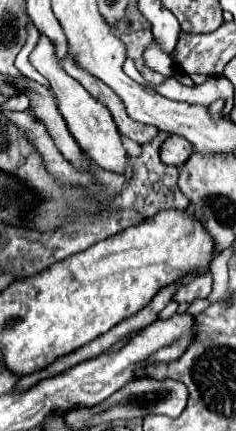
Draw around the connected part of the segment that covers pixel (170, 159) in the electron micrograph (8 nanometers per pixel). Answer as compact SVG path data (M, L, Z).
M170 135L164 143L162 143L162 149L160 149L160 159L168 165L174 165L174 167L180 167L188 161L188 157L194 153L194 145L188 143L184 137L178 137L178 135Z

